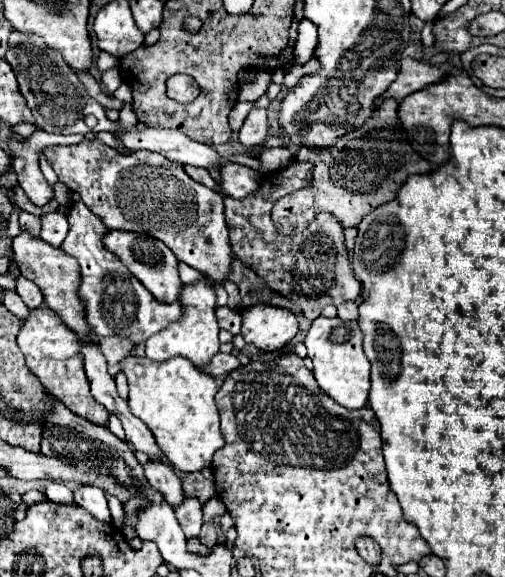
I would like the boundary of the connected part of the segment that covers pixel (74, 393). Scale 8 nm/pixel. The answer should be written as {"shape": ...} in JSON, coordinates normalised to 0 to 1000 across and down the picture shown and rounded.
{"shape":[[[91,530],[59,537],[32,589],[51,620],[55,638],[63,641],[63,648],[71,648],[71,655],[83,662],[83,669],[95,676],[95,683],[115,690],[147,718],[154,718],[170,728],[182,728],[186,735],[198,735],[198,738],[210,735],[214,714],[206,711],[206,704],[198,704],[182,690],[182,683],[174,676],[174,655],[166,648],[166,620],[162,620],[158,586],[115,551],[111,541],[95,537]]]}

